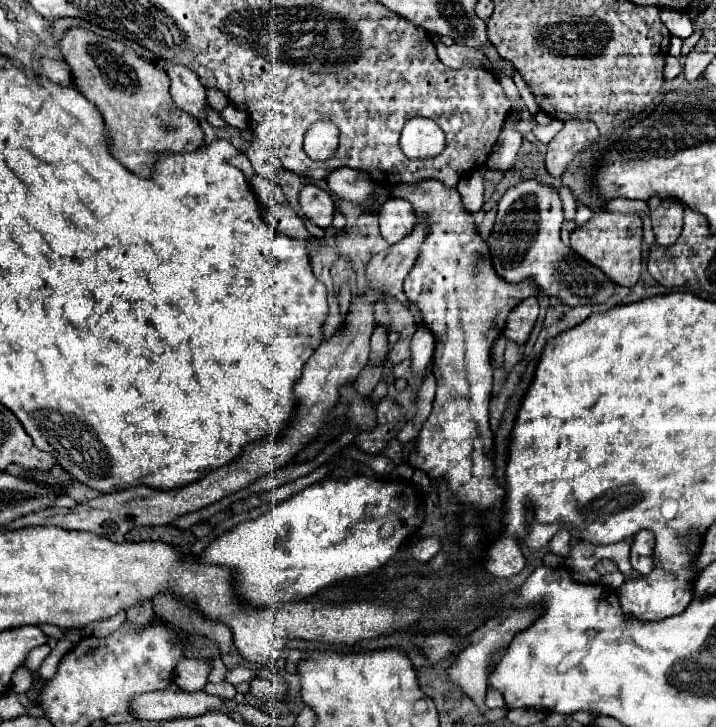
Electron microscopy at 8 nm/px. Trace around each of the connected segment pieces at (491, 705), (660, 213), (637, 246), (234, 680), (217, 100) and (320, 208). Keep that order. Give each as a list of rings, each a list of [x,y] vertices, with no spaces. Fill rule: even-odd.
[[[488,687],[488,691],[486,691],[486,699],[484,699],[484,701],[486,701],[486,707],[488,707],[488,709],[508,709],[504,697],[502,697],[496,689],[492,691],[492,689]]]
[[[654,199],[652,203],[648,203],[648,207],[650,207],[650,221],[652,221],[656,243],[660,247],[674,245],[682,231],[684,207],[674,199],[664,199],[664,201]]]
[[[594,211],[592,219],[584,227],[572,231],[570,247],[580,257],[590,261],[598,269],[602,269],[616,285],[634,287],[640,279],[640,271],[642,271],[642,221],[638,215],[630,215],[630,219],[626,219],[626,215],[620,215],[620,213],[610,213],[610,211],[596,213]]]
[[[236,667],[236,669],[228,669],[226,671],[226,681],[232,683],[232,685],[238,685],[238,683],[250,682],[253,673],[251,670],[244,667]]]
[[[207,89],[207,100],[209,105],[214,108],[219,114],[228,104],[228,100],[225,96],[225,102],[222,102],[224,99],[224,94],[216,89]]]
[[[306,183],[300,191],[300,207],[304,211],[304,215],[314,221],[318,227],[330,227],[336,205],[332,201],[332,197],[316,187],[314,183]]]

